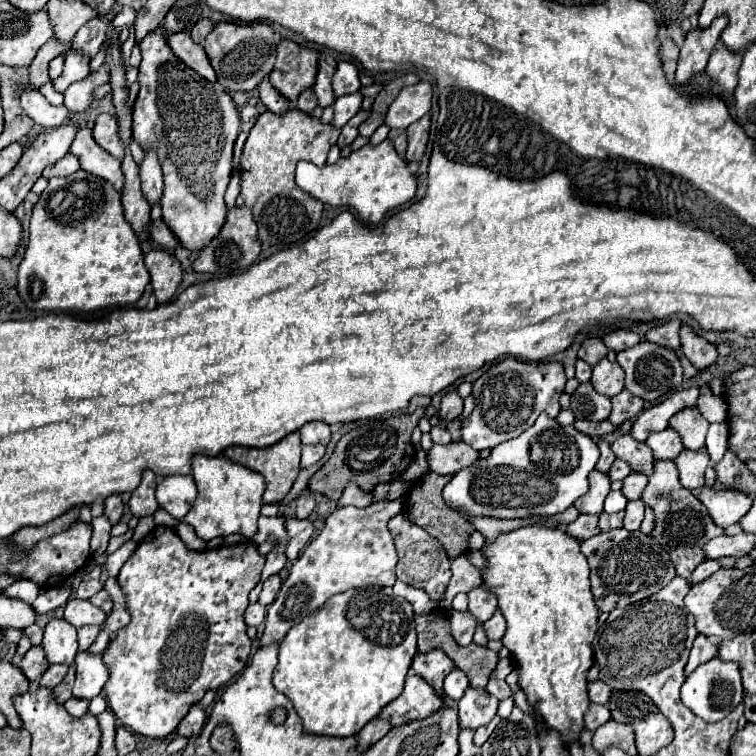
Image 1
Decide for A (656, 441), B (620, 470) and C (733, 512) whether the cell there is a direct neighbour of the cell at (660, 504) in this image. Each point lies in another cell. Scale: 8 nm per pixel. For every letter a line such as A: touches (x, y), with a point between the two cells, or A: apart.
A: touches (664, 459)
B: apart
C: touches (708, 511)

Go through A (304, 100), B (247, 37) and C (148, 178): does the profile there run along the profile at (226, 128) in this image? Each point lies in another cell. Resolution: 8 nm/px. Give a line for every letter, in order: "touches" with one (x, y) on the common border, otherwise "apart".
A: apart
B: touches (224, 88)
C: touches (161, 171)

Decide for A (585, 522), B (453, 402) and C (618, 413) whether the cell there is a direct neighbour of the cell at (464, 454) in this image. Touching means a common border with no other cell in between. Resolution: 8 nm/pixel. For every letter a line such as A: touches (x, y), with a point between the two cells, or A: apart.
A: apart
B: apart
C: apart

